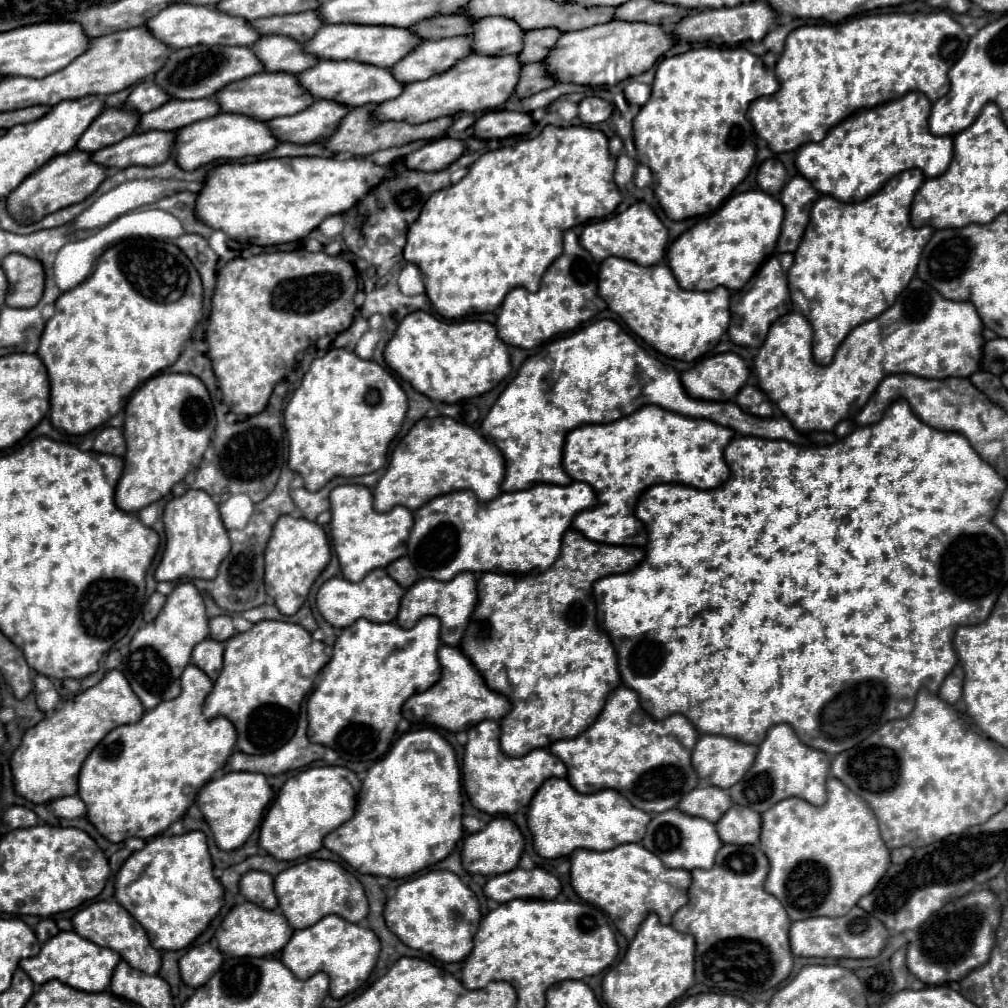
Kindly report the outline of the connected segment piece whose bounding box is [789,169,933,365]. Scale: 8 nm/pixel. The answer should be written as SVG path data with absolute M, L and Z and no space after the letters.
M909 169L861 203L839 203L825 195L812 206L807 233L789 269L789 291L813 327L815 363L829 365L847 333L889 309L913 279L921 251L933 235L931 227L913 229L909 223L911 201L923 179L919 169Z

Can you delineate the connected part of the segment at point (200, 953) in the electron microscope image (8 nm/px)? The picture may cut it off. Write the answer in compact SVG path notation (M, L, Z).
M211 943L191 947L179 961L181 979L189 987L201 987L221 967L223 955Z

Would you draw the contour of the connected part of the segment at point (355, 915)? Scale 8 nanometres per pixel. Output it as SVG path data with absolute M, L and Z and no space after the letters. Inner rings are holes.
M307 859L281 871L275 877L275 895L279 899L281 913L293 929L311 927L325 915L339 915L351 923L359 923L369 911L361 883L347 875L337 863L323 859Z

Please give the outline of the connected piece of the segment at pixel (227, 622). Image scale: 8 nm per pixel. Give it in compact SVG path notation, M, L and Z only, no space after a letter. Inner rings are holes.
M221 615L221 617L213 617L211 621L209 621L209 629L211 629L211 639L215 639L215 641L219 641L219 643L223 643L223 641L227 641L231 635L235 635L235 627L233 627L233 623L231 623L231 617L227 617L227 615Z

